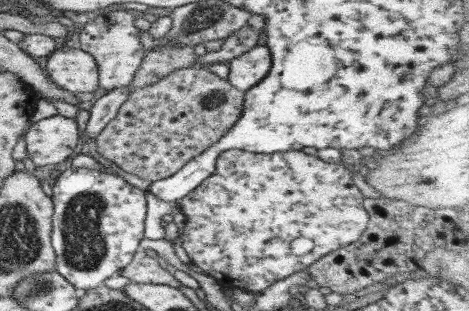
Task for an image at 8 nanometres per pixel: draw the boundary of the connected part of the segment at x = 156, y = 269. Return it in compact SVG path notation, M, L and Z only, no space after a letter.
M142 250L134 253L131 263L120 270L119 275L128 277L135 283L170 285L173 288L179 288L182 285L173 277L173 273L158 262L157 257L147 256Z

